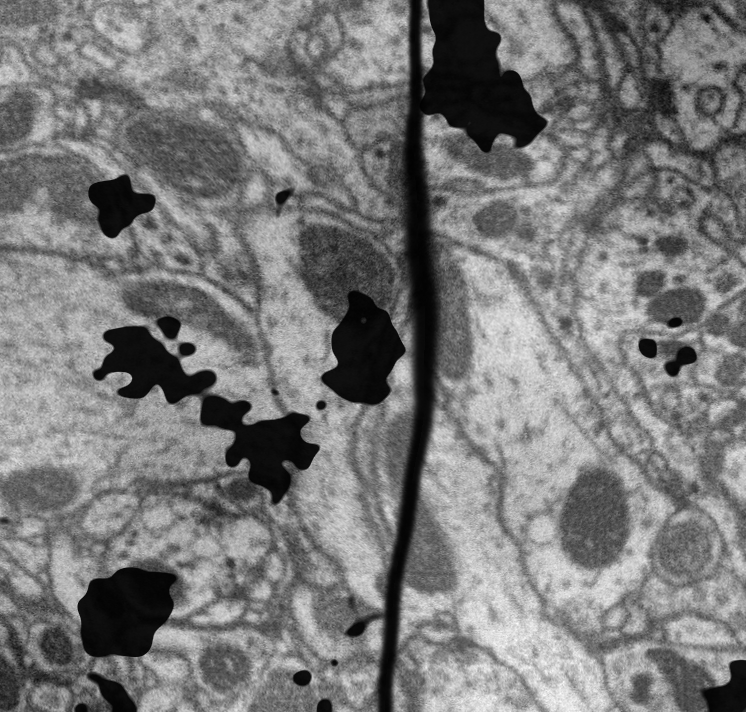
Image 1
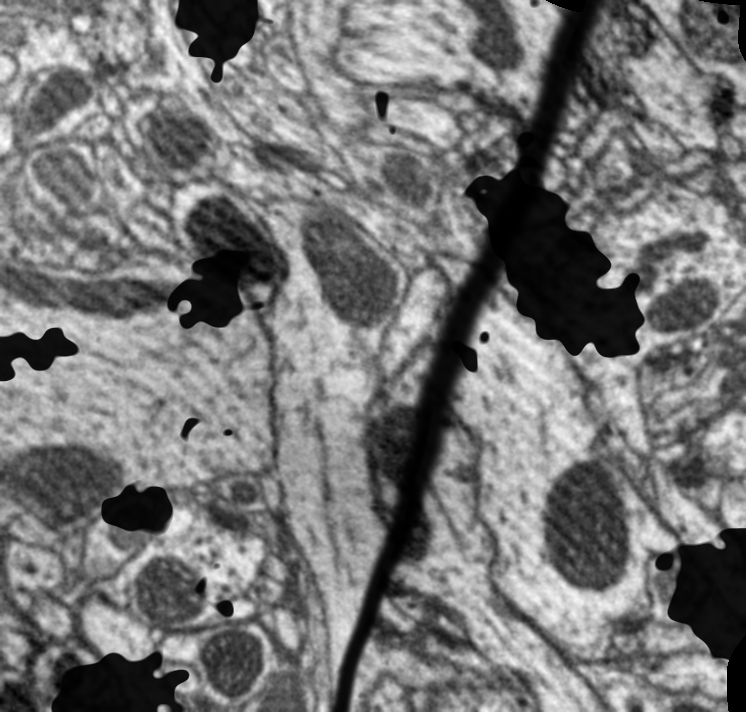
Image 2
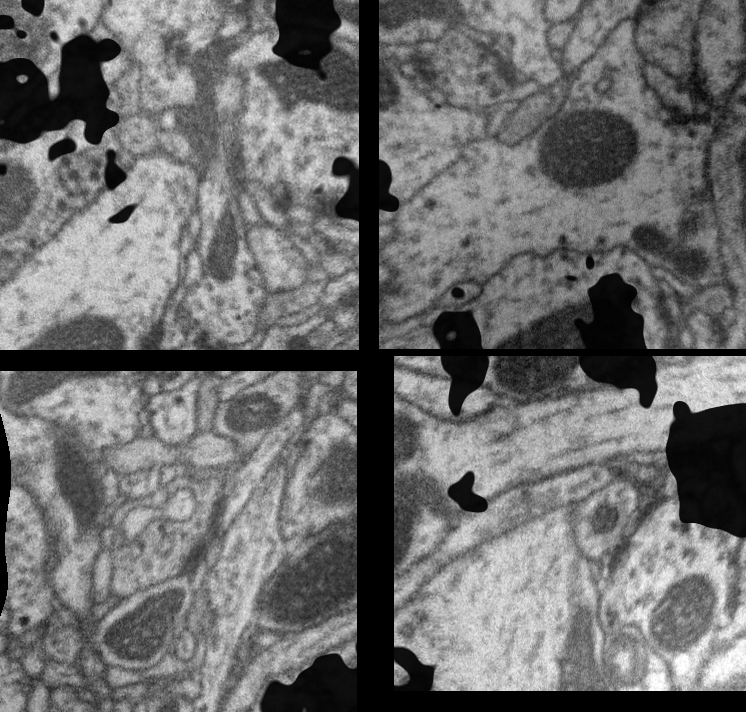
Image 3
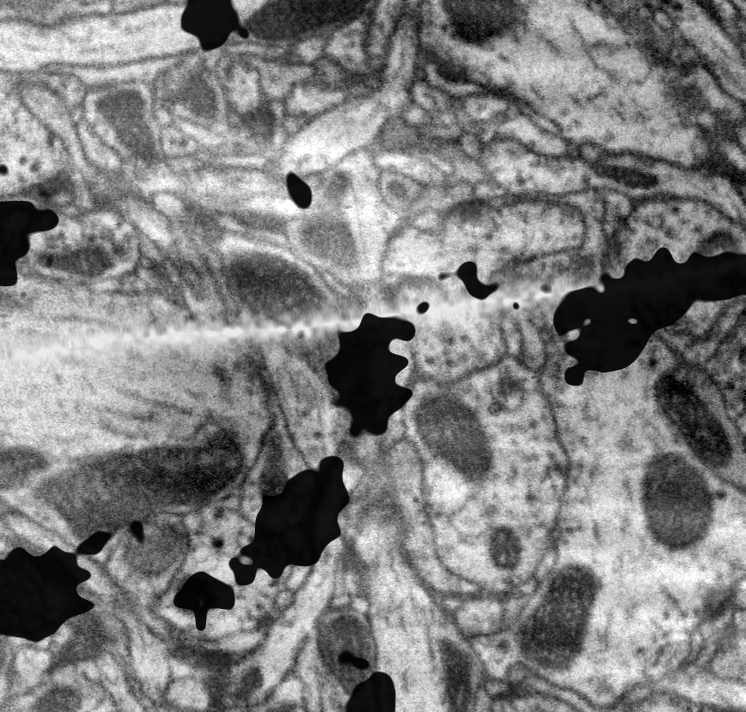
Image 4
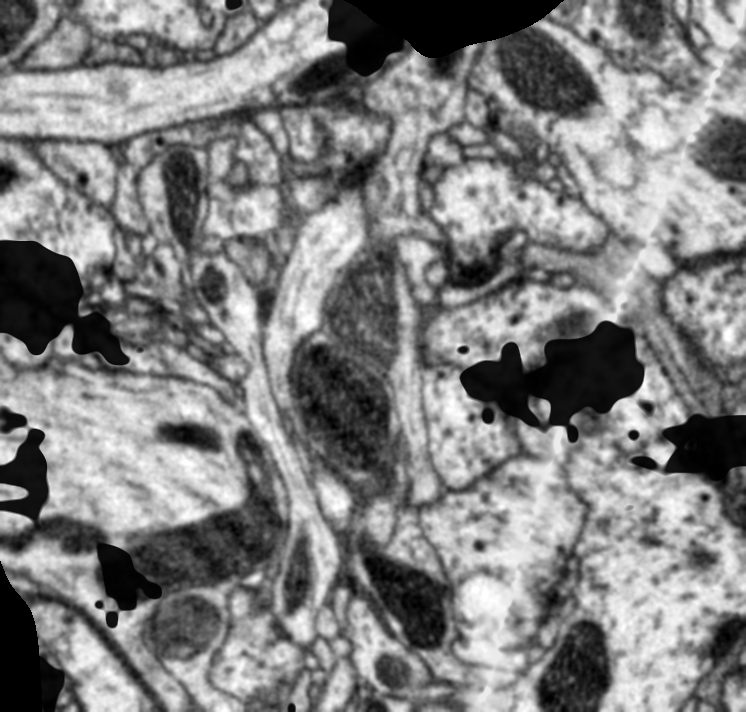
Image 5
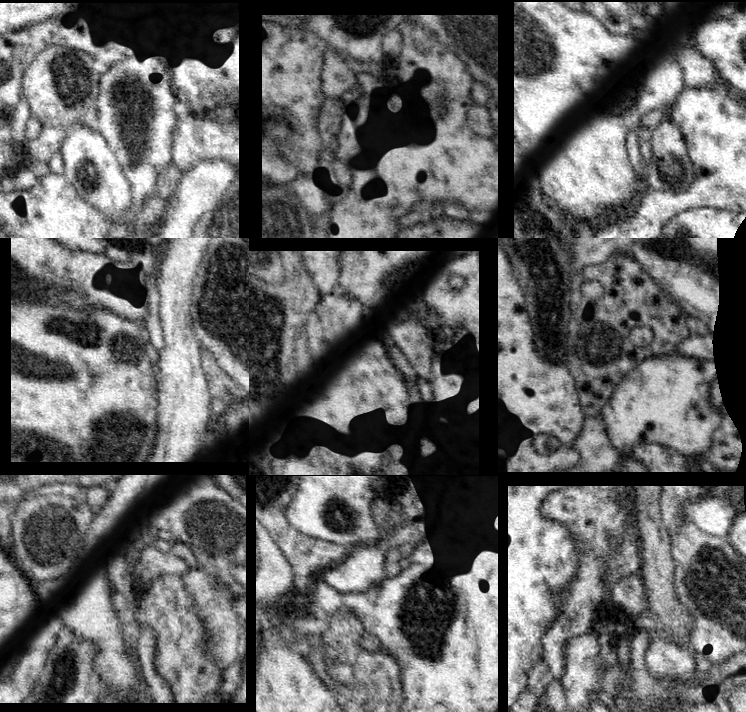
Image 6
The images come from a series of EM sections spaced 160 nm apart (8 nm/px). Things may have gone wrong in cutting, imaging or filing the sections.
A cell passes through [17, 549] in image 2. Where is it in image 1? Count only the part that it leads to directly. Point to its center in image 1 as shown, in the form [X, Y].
[33, 558]

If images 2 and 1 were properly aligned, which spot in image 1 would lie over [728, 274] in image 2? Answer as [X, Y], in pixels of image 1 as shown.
[728, 271]

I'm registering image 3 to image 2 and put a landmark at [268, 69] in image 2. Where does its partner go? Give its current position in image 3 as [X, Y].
[145, 501]

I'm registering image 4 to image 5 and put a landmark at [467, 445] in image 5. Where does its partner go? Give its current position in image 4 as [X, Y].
[464, 357]

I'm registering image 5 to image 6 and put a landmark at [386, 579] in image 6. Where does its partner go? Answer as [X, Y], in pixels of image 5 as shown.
[539, 664]

